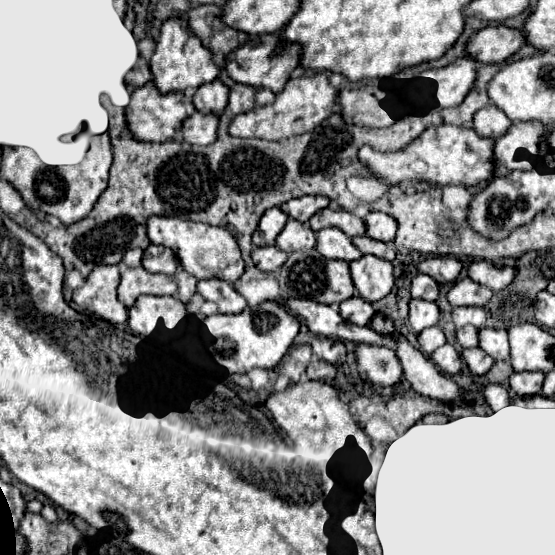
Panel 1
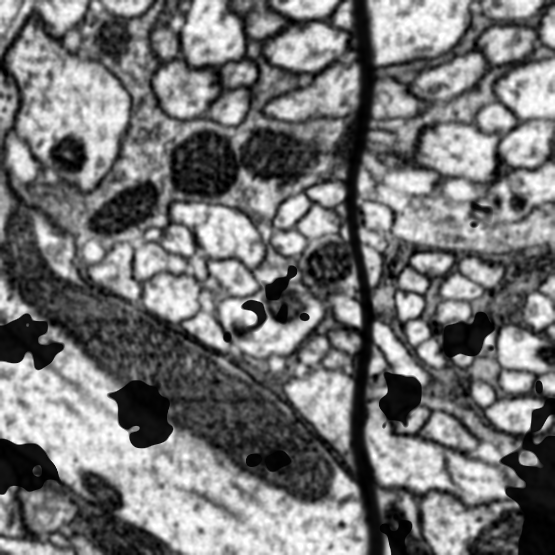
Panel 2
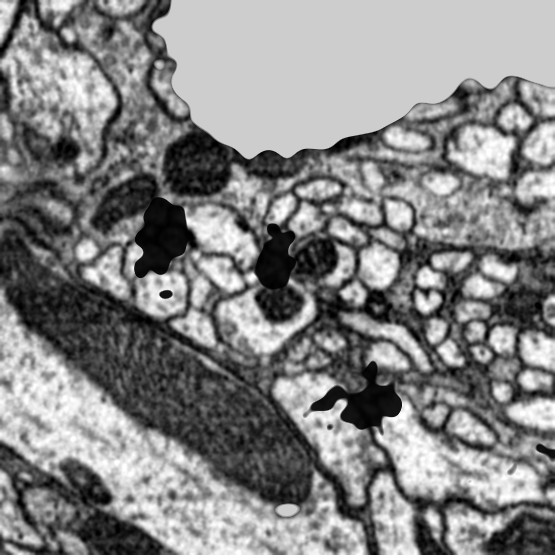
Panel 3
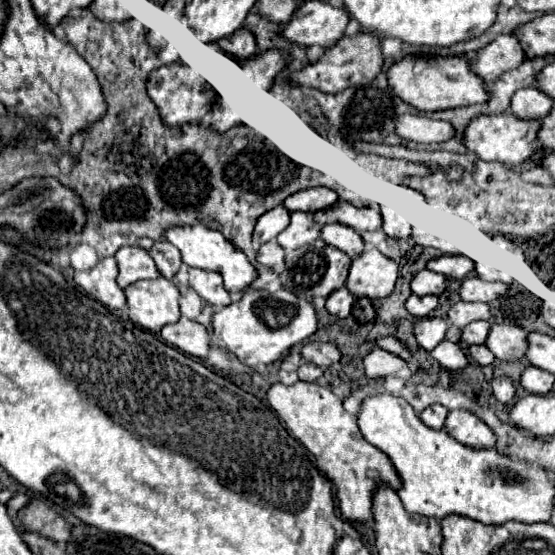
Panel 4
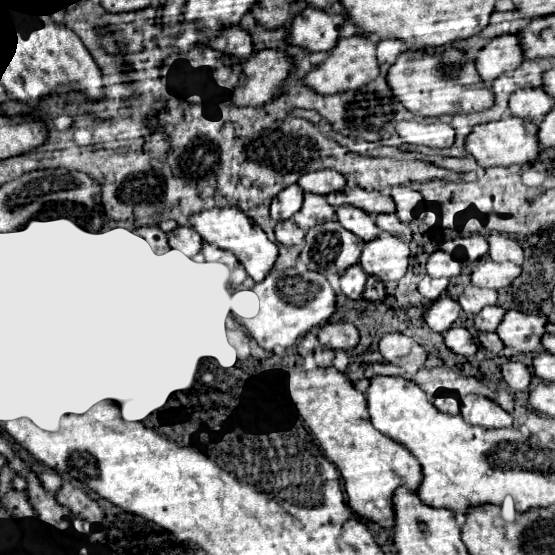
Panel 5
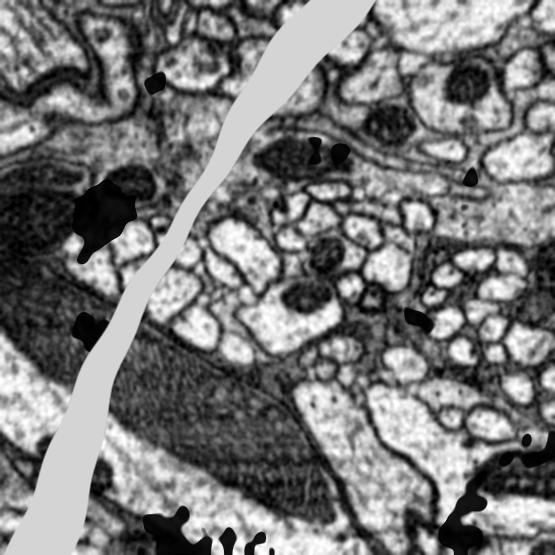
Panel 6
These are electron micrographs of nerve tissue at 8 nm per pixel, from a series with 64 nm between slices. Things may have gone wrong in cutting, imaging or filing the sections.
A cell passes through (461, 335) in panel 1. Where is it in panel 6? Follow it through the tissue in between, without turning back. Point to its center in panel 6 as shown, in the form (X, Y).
(494, 330)

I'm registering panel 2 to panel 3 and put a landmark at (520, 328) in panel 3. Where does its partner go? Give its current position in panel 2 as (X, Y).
(503, 328)

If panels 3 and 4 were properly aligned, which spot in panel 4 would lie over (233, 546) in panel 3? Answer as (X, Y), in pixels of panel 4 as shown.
(232, 548)

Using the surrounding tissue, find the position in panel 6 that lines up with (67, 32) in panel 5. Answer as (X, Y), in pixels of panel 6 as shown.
(63, 30)

